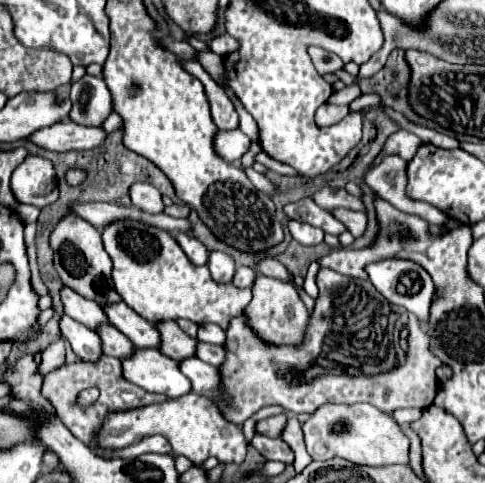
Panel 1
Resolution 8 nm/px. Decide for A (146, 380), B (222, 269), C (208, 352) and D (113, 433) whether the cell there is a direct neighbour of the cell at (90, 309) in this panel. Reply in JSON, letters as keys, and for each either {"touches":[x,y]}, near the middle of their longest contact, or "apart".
{"A":"apart","B":"apart","C":"apart","D":"apart"}

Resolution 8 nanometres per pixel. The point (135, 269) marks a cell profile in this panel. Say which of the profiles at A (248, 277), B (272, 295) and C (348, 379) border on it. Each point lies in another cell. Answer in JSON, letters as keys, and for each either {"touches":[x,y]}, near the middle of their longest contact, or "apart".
{"A":{"touches":[239,286]},"B":{"touches":[250,299]},"C":{"touches":[232,319]}}

